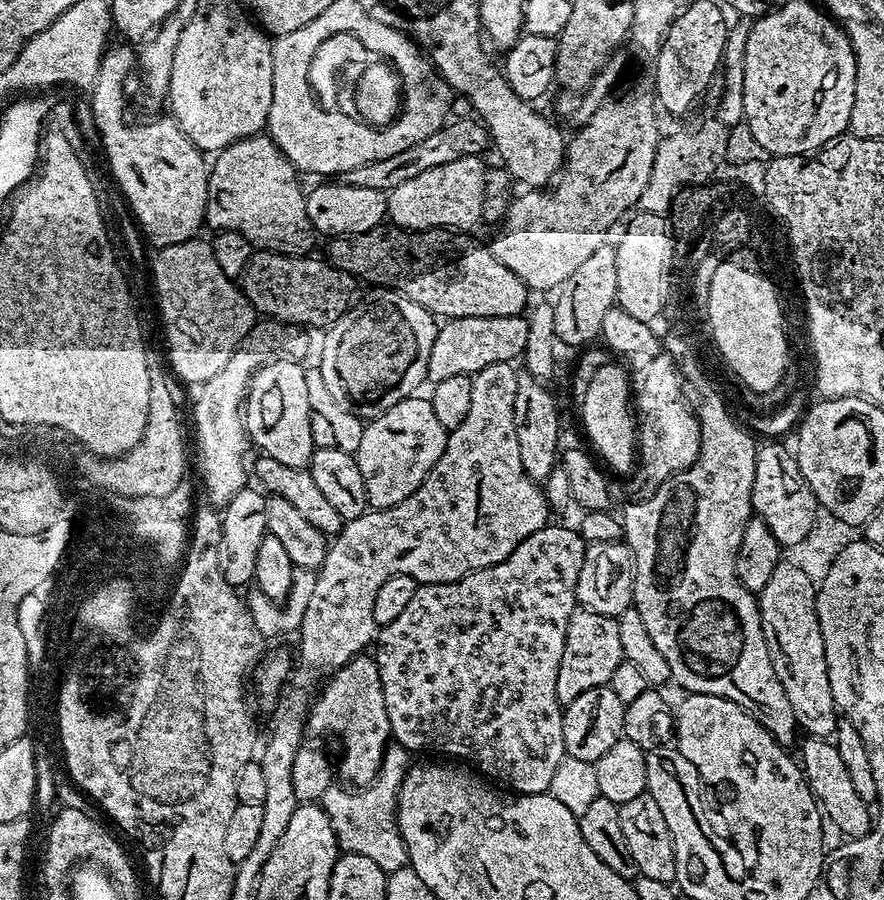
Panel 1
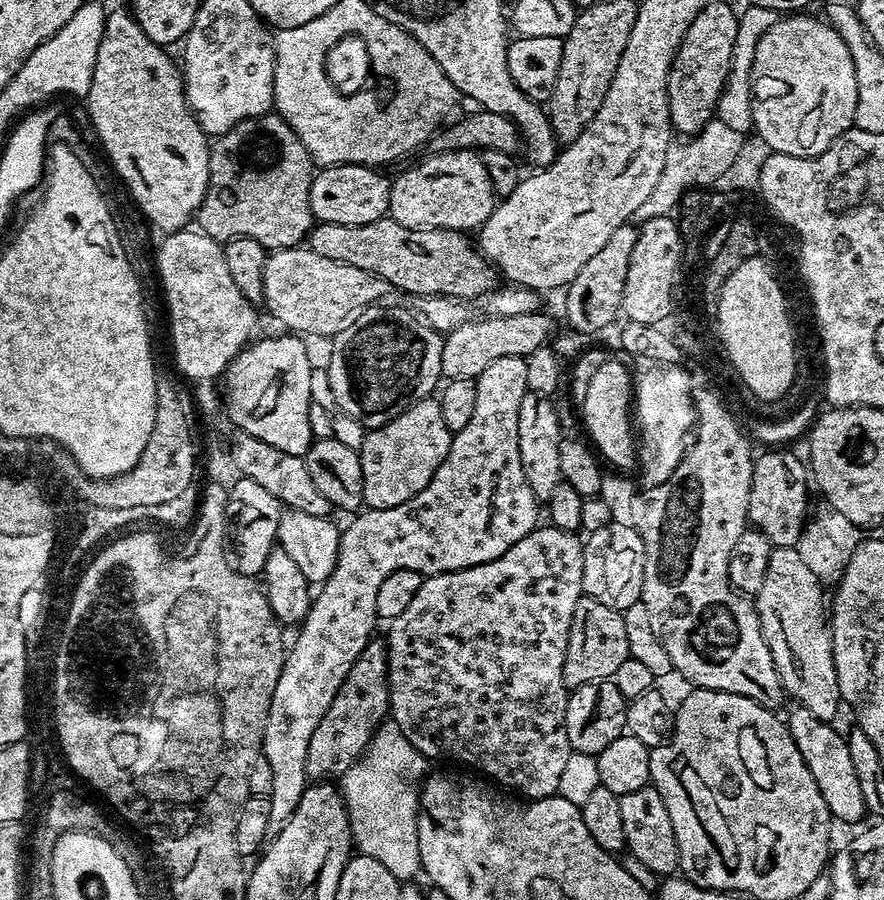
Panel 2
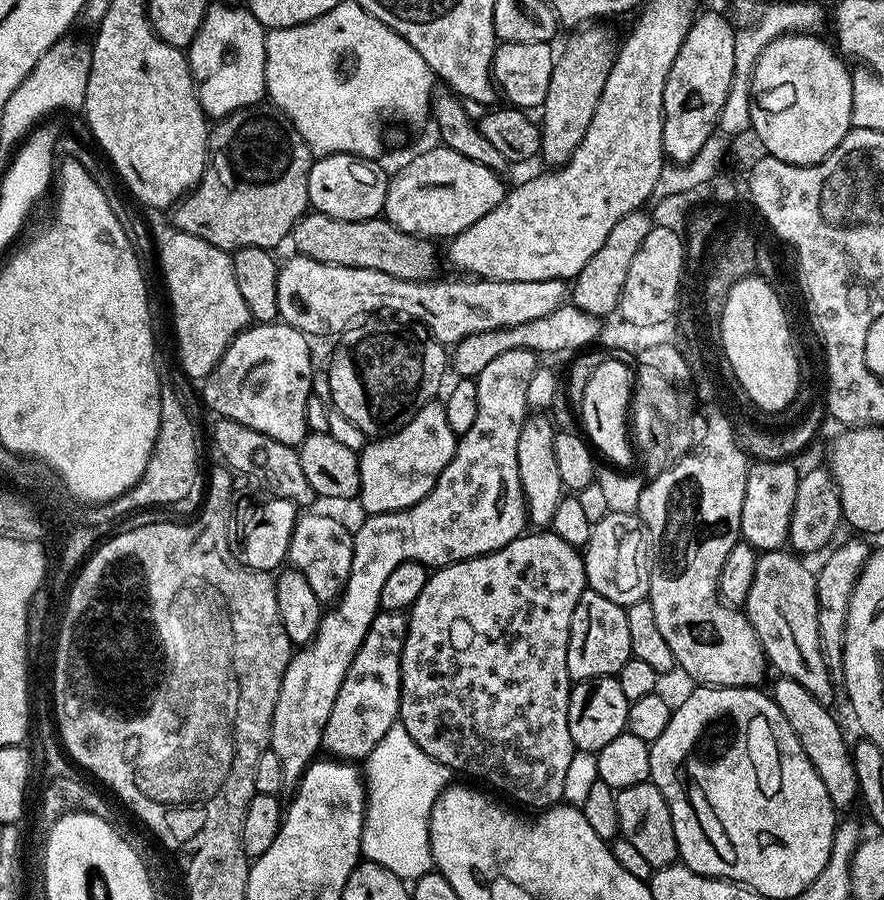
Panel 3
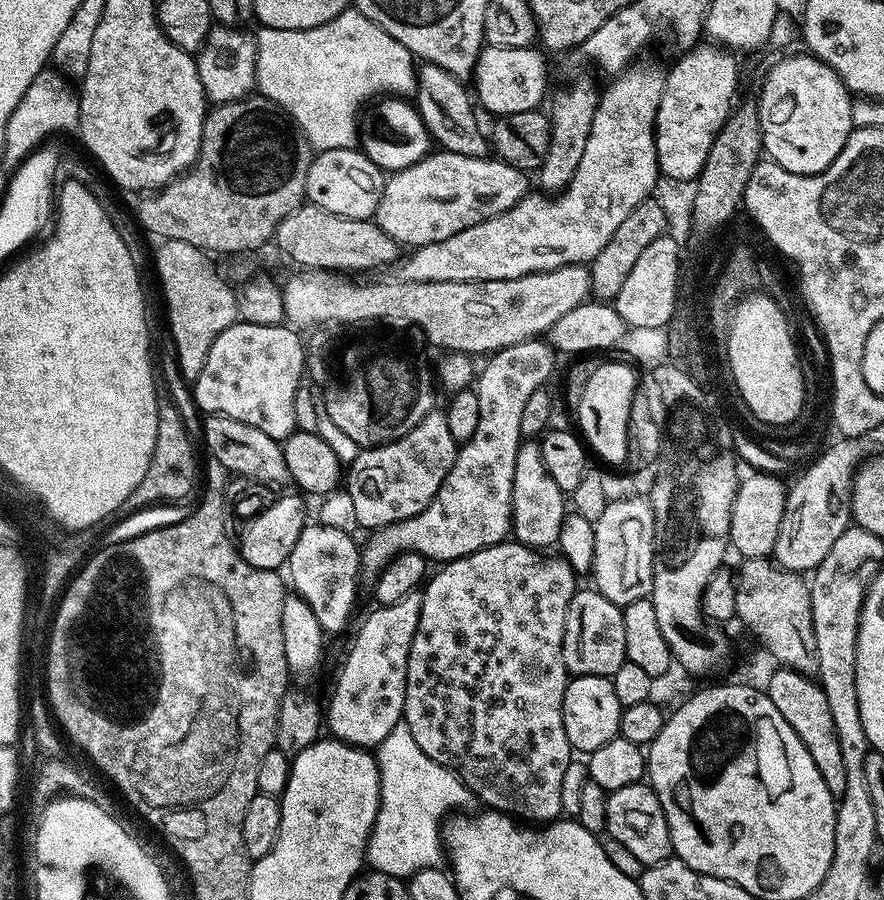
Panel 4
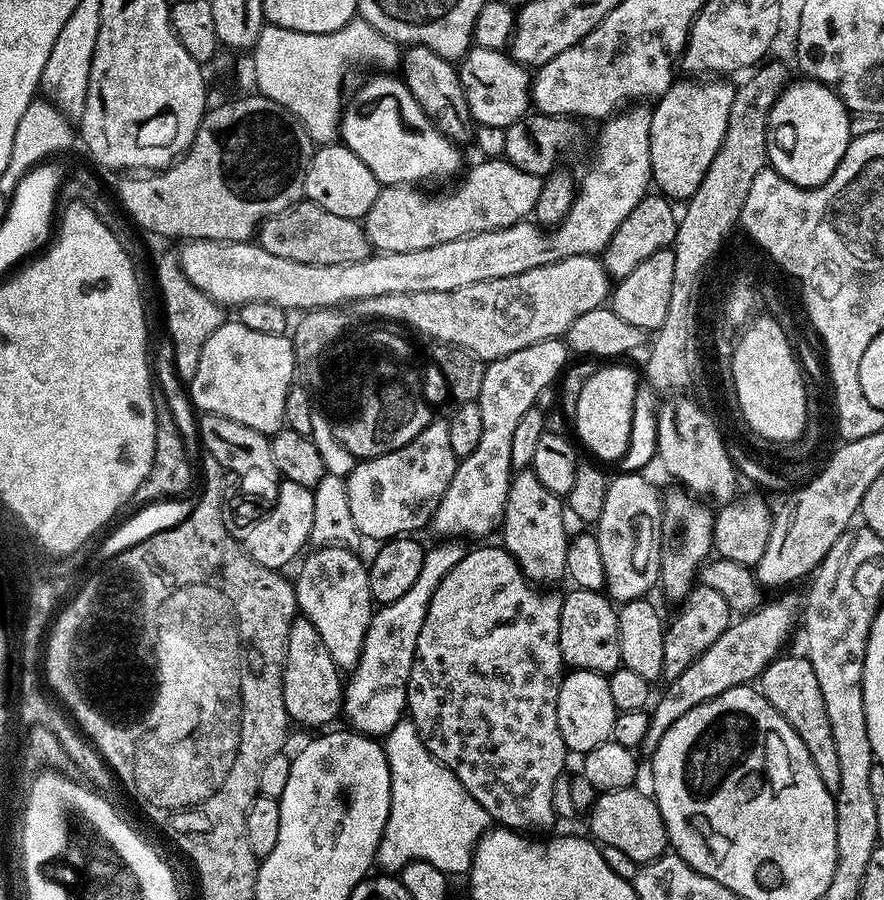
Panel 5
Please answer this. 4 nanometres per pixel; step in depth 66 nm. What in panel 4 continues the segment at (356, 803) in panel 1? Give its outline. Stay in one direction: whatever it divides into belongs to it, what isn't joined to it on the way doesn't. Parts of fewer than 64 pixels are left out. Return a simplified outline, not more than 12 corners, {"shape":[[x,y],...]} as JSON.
{"shape":[[403,722],[374,755],[367,867],[411,878],[444,860],[445,812],[476,796]]}

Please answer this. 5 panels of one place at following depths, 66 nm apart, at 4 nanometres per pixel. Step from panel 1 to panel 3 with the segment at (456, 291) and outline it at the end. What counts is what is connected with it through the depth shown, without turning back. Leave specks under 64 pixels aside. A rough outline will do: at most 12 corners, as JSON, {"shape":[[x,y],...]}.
{"shape":[[315,210],[290,244],[314,262],[431,280],[431,239]]}

